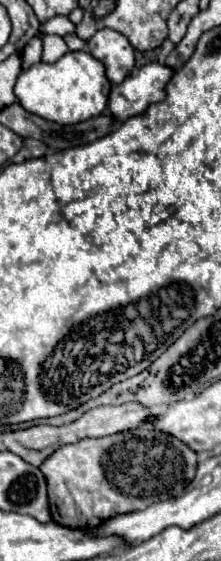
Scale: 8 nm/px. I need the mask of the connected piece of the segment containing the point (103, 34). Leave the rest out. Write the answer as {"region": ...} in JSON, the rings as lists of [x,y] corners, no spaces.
{"region":[[[100,29],[90,41],[88,51],[94,59],[106,67],[106,77],[112,85],[118,85],[134,69],[134,49],[130,41],[114,29]]]}

